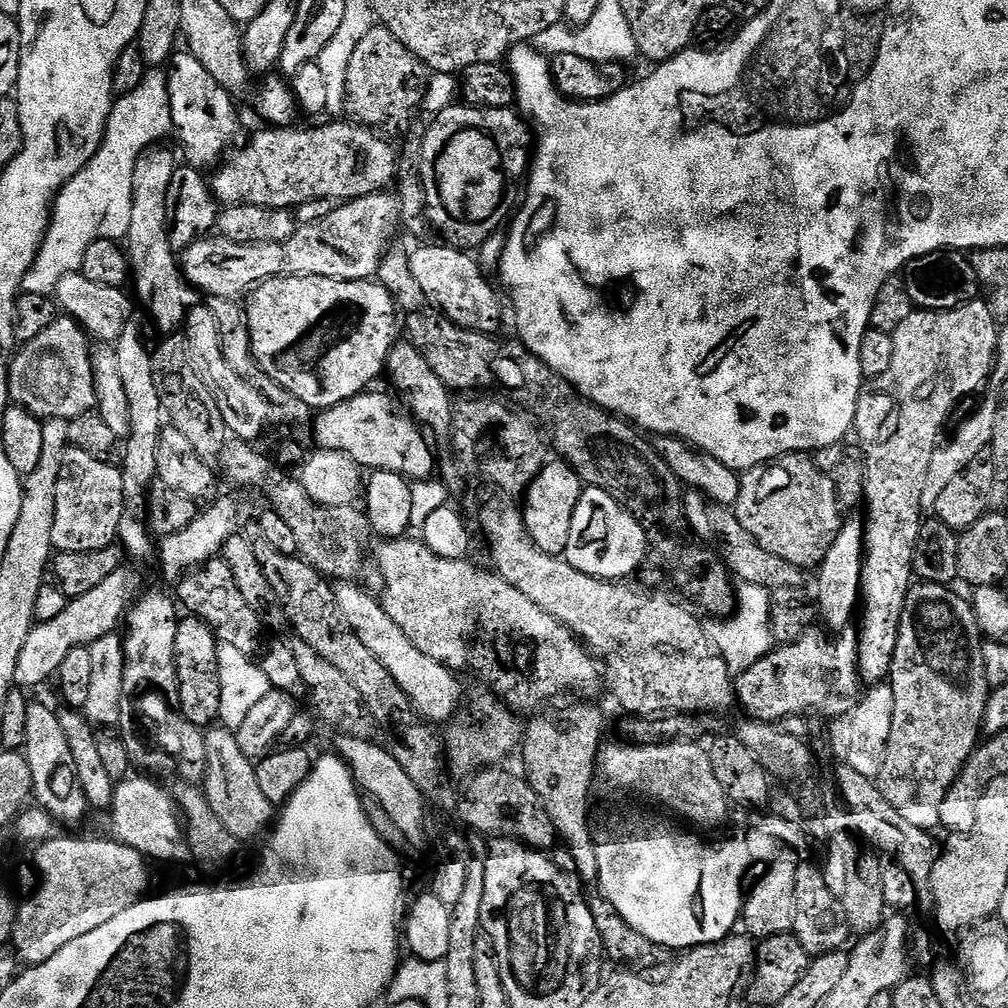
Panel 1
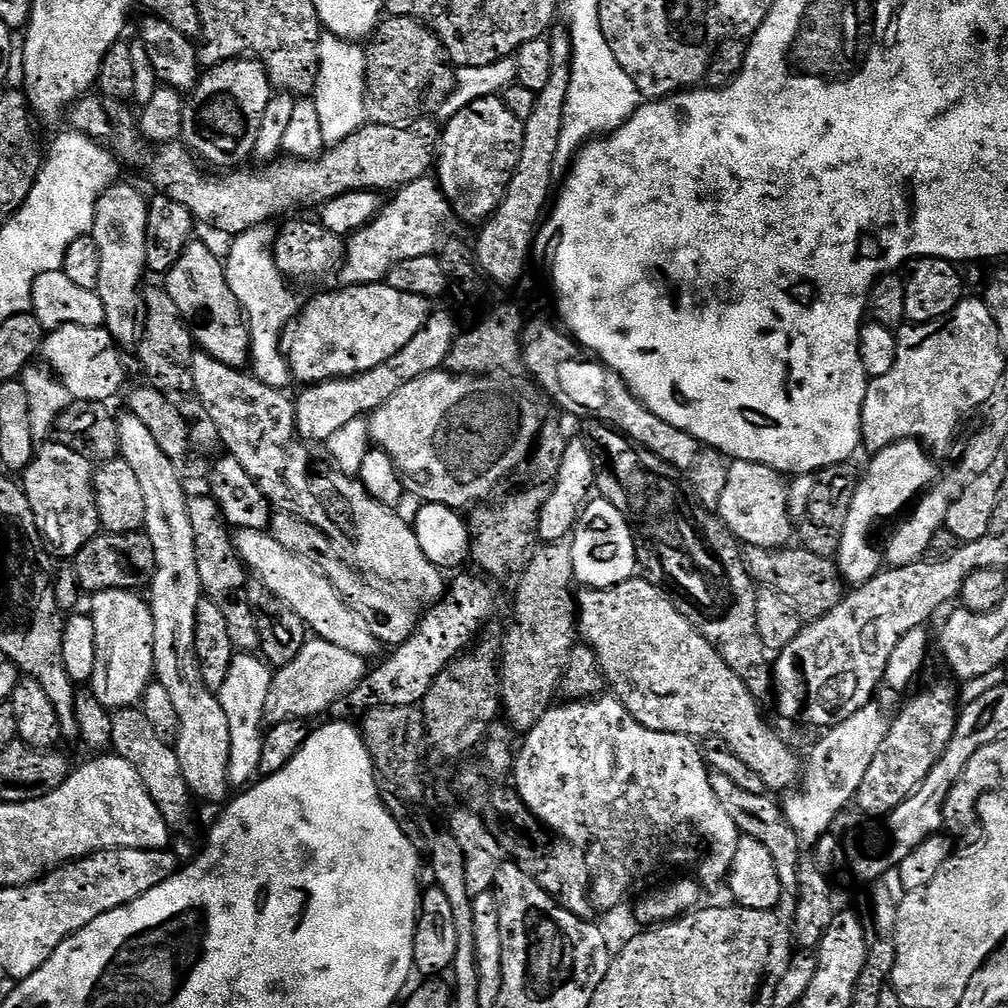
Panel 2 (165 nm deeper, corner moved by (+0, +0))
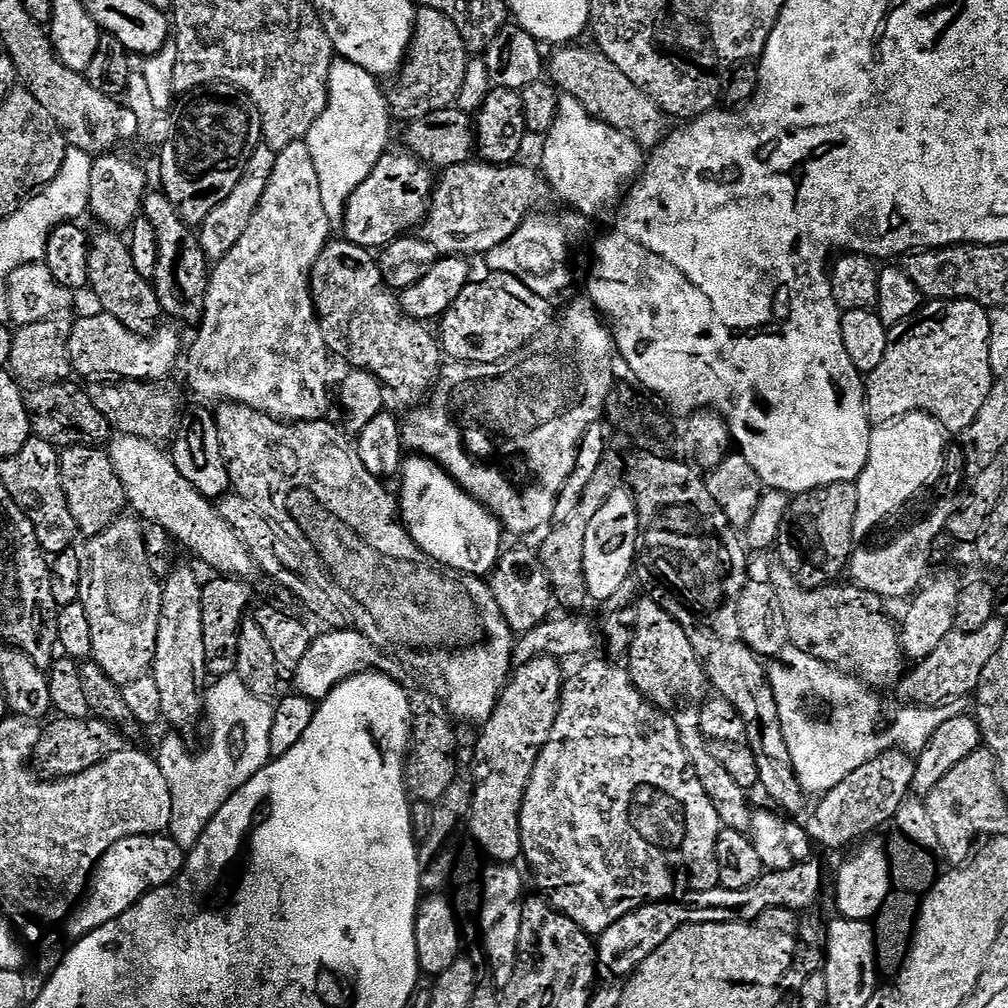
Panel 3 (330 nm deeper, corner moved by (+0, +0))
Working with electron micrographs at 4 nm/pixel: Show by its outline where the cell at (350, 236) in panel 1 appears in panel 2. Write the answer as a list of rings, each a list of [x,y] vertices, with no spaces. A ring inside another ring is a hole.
[[[426,175],[395,189],[393,196],[365,228],[347,237],[342,263],[345,285],[381,283],[399,260],[422,258],[437,251],[440,231],[450,217],[450,205],[439,183]]]

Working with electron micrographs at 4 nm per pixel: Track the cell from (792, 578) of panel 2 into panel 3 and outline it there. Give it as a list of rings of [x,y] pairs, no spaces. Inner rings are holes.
[[[776,566],[770,575],[772,588],[778,594],[778,602],[782,602],[782,614],[786,614],[786,630],[790,644],[810,654],[814,658],[831,664],[845,673],[851,674],[863,682],[869,689],[891,689],[905,675],[906,657],[900,644],[900,629],[897,621],[892,621],[884,613],[885,597],[874,594],[865,588],[859,588],[851,582],[831,582],[823,588],[803,588],[791,571],[783,566]]]

